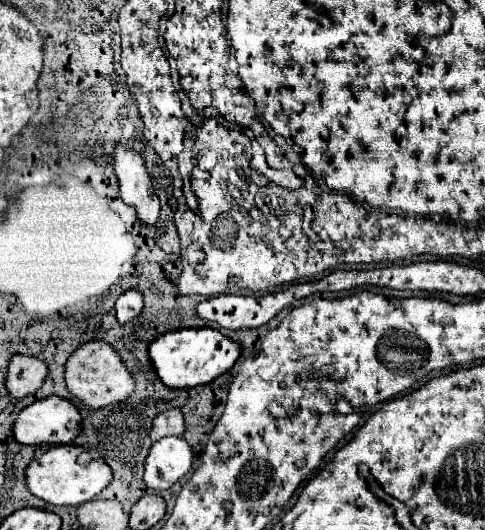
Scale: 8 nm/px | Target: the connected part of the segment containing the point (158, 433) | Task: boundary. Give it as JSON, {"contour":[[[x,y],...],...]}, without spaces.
{"contour":[[[169,409],[159,413],[153,419],[153,429],[151,429],[151,439],[157,441],[161,437],[169,437],[169,435],[183,435],[185,431],[185,417],[181,413],[181,409]]]}

